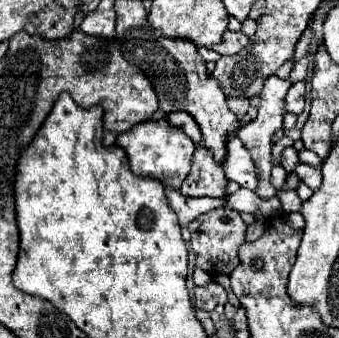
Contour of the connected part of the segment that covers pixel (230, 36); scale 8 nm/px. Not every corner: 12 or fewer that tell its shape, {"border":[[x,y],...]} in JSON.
{"border":[[225,32],[213,48],[221,56],[237,54],[247,46],[243,32]]}

